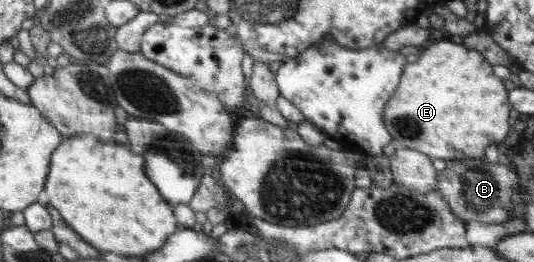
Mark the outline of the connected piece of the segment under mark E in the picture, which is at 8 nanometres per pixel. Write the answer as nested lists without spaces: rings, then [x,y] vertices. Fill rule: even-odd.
[[[458,39],[437,41],[419,53],[416,63],[406,66],[406,77],[402,77],[402,85],[398,84],[398,93],[394,93],[394,101],[386,104],[386,129],[394,133],[394,141],[398,147],[415,149],[434,159],[448,162],[456,159],[480,158],[484,149],[492,143],[500,143],[510,131],[510,111],[512,103],[508,103],[508,89],[503,79],[492,73],[492,64],[478,51],[466,48]]]

